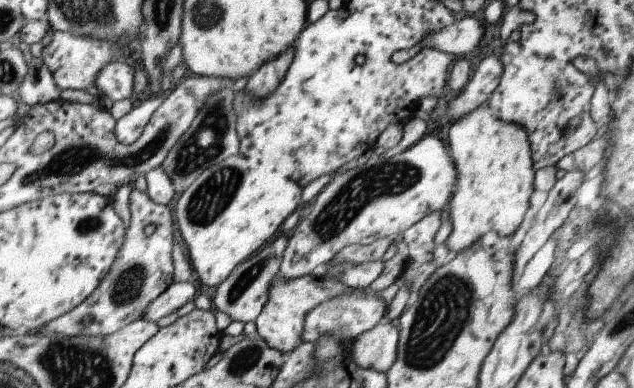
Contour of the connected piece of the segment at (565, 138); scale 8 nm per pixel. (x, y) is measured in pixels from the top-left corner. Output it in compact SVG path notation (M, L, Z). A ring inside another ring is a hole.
M509 41L498 58L503 73L485 102L489 116L505 124L517 124L525 130L533 171L554 166L563 156L594 140L597 134L595 123L589 116L594 81L559 53L524 54L519 42Z

